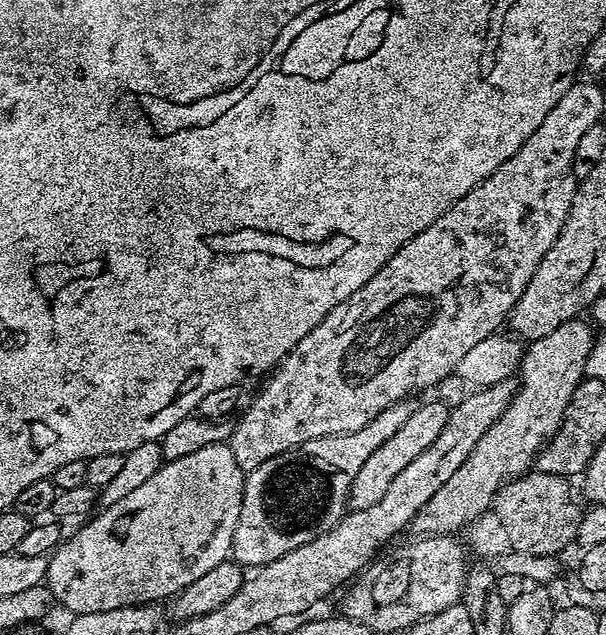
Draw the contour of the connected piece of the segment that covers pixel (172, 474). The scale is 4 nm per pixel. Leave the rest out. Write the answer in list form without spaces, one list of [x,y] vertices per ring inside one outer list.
[[[227,443],[201,447],[201,451],[193,451],[182,459],[166,462],[159,468],[157,475],[153,475],[153,479],[148,479],[144,485],[137,487],[137,491],[132,491],[129,495],[125,495],[125,499],[121,499],[121,503],[113,503],[100,508],[94,516],[80,524],[83,526],[68,541],[67,538],[60,540],[47,562],[45,584],[51,590],[52,598],[58,604],[60,601],[65,608],[71,609],[70,612],[72,614],[113,611],[113,607],[163,603],[168,599],[174,598],[175,594],[185,587],[189,587],[189,583],[193,583],[193,579],[198,579],[200,575],[205,575],[205,571],[209,571],[212,567],[217,567],[217,563],[228,560],[231,544],[233,543],[233,531],[237,531],[237,515],[241,515],[244,480],[245,471],[237,463],[237,459],[233,459],[233,451],[230,444]]]

